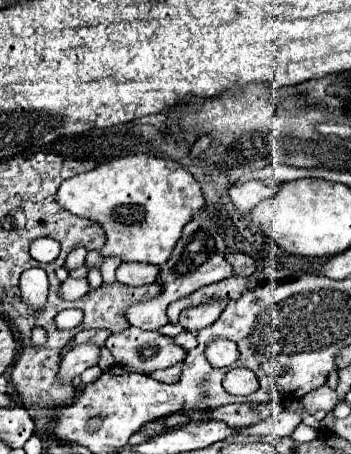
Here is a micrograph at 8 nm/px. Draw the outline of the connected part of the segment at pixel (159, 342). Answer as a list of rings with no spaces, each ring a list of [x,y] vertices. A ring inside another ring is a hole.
[[[126,327],[126,331],[110,335],[106,347],[120,367],[146,375],[156,369],[172,367],[186,357],[186,351],[176,345],[174,339],[158,331],[142,331],[136,327]]]

